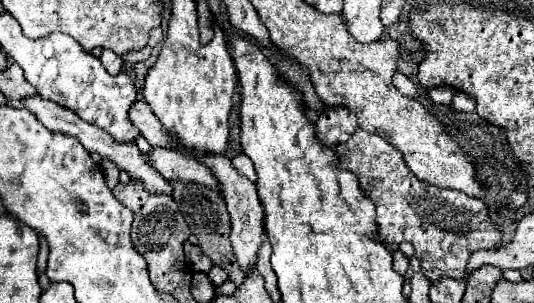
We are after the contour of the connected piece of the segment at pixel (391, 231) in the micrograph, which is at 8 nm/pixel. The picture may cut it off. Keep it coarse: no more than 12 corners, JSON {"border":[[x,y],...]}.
{"border":[[382,136],[336,146],[432,284],[500,248],[488,206],[412,176]]}

